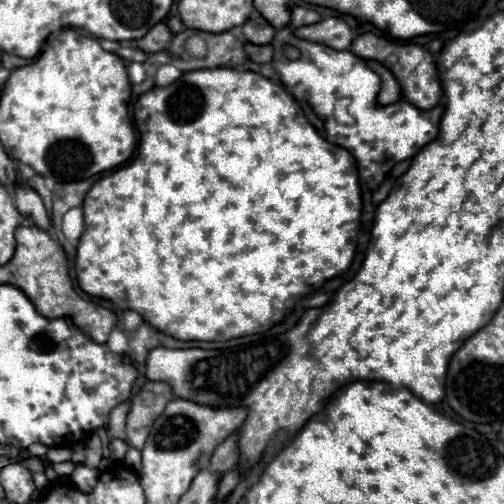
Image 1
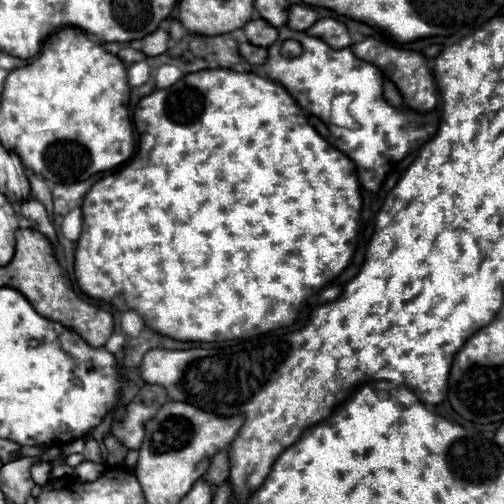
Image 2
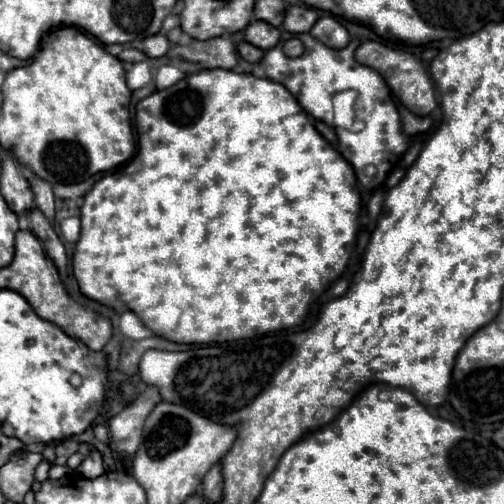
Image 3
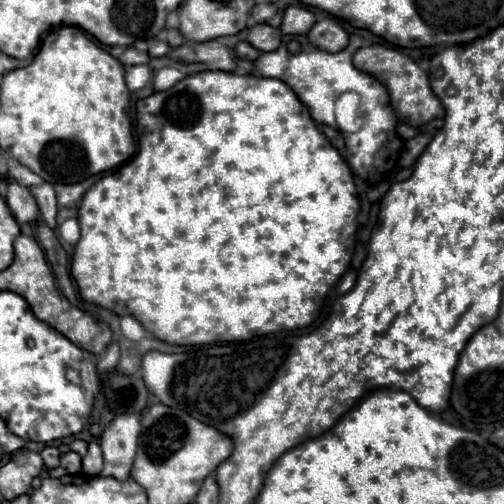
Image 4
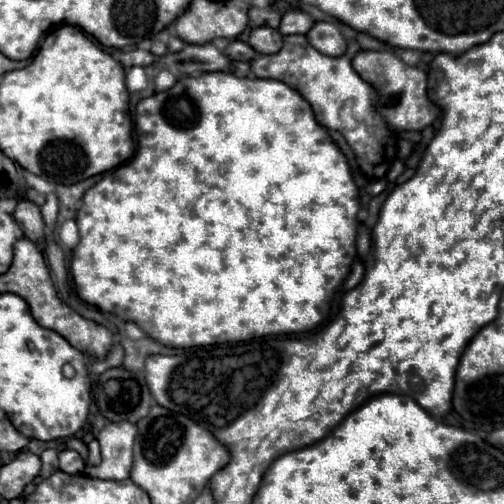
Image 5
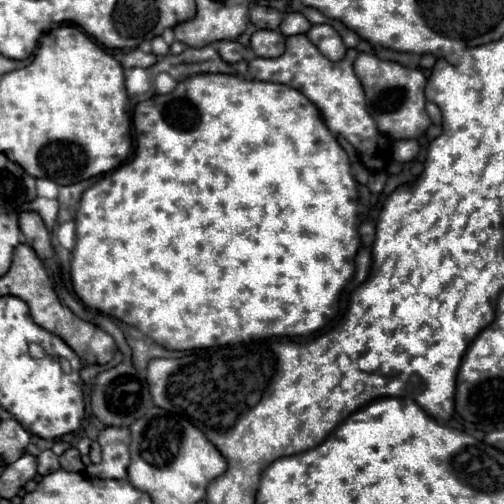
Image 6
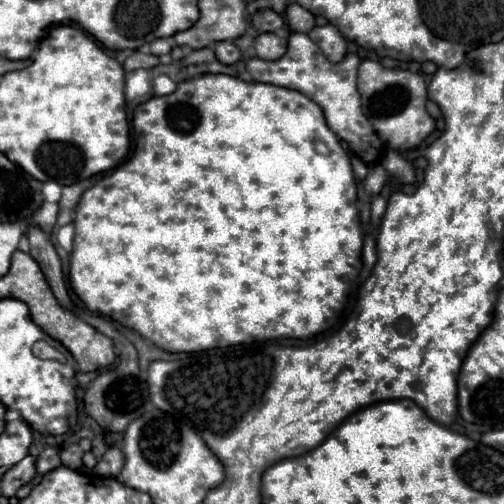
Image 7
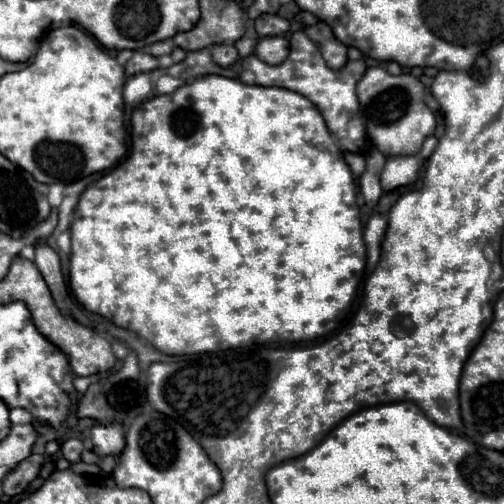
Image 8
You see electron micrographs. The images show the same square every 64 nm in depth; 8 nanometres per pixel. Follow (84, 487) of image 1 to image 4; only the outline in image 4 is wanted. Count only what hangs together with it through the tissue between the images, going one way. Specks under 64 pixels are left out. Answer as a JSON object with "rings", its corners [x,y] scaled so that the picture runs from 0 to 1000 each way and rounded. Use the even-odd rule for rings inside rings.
{"rings":[[[194,877],[175,881],[175,901],[163,913],[163,929],[167,929],[167,940],[179,940],[179,944],[190,944],[202,933],[202,893]]]}

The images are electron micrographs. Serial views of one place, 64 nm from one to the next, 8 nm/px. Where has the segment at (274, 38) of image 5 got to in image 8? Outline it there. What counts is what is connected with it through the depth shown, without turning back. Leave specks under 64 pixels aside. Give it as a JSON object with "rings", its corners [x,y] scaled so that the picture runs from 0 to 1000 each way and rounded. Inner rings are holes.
{"rings":[[[544,71],[544,75],[516,75],[508,87],[508,111],[524,119],[528,127],[560,127],[571,115],[571,79],[563,71]]]}

